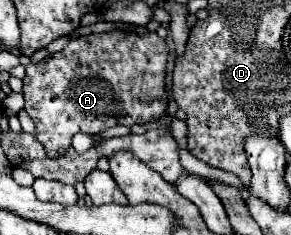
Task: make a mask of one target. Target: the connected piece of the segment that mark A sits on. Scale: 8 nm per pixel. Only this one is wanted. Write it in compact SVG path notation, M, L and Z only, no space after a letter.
M110 31L110 33L92 33L70 41L62 51L46 57L40 63L30 63L26 67L24 77L24 109L36 123L36 139L44 145L48 157L62 157L68 147L70 139L76 133L102 133L104 129L116 125L144 125L150 121L158 121L166 115L166 63L168 63L168 47L164 39L156 33L136 35L124 31Z

